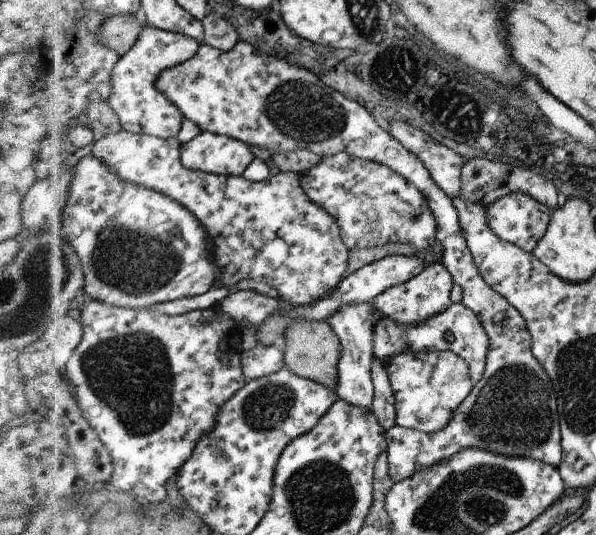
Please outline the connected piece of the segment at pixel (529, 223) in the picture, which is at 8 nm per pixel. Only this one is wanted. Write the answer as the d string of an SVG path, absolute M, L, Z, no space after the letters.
M509 191L508 195L502 195L500 199L484 205L484 207L487 223L493 233L500 240L518 245L529 253L532 253L534 247L544 238L549 220L552 218L552 212L548 205L541 203L528 193L520 191Z

